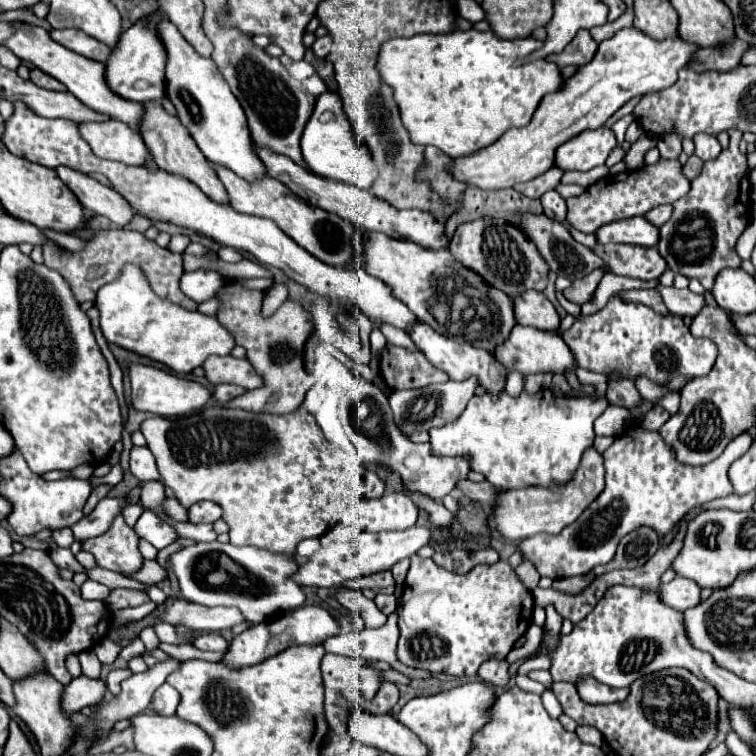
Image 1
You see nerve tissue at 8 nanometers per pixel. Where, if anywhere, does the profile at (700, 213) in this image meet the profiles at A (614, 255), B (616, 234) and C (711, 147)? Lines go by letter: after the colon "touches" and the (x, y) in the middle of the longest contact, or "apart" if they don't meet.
A: touches (661, 257)
B: touches (658, 237)
C: touches (714, 157)

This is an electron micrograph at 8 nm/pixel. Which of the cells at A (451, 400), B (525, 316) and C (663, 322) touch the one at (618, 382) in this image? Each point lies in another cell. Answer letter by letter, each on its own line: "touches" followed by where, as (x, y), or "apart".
A: apart
B: apart
C: touches (622, 376)

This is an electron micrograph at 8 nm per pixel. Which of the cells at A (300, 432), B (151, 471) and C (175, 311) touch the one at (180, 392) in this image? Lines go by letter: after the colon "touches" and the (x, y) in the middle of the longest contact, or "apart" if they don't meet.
A: touches (180, 415)
B: apart
C: touches (174, 372)

